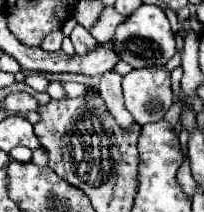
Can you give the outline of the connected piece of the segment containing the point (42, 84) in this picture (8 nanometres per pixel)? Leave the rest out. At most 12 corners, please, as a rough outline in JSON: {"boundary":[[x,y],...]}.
{"boundary":[[31,74],[25,78],[37,92],[45,92],[49,80],[39,74]]}

